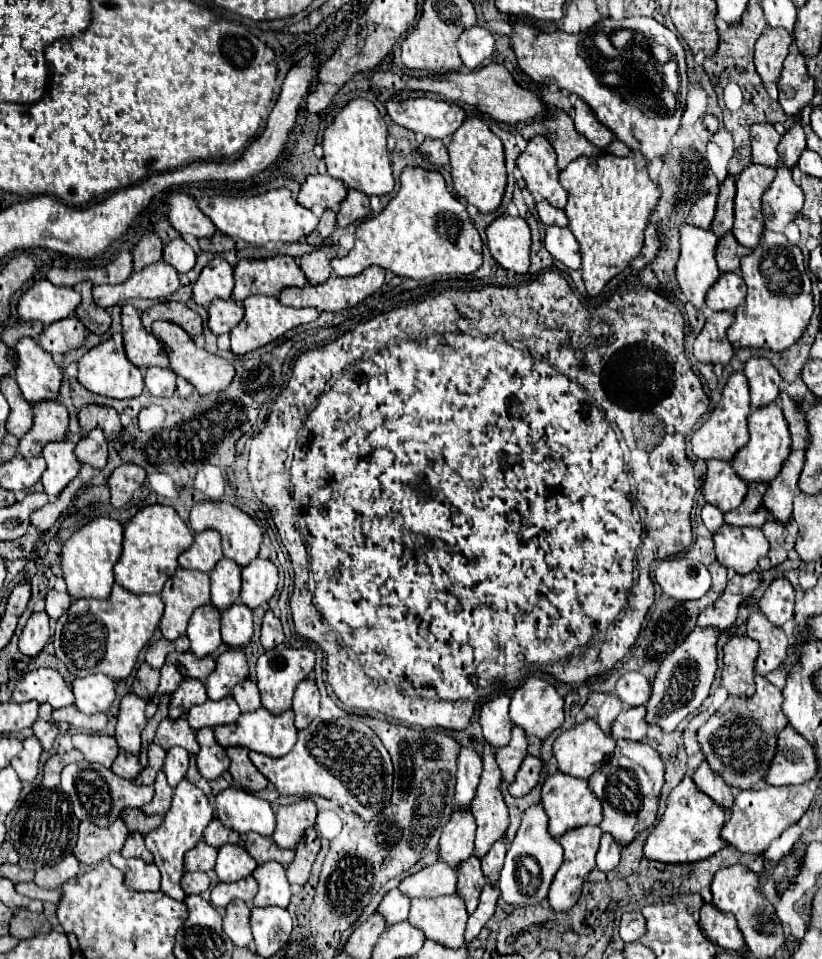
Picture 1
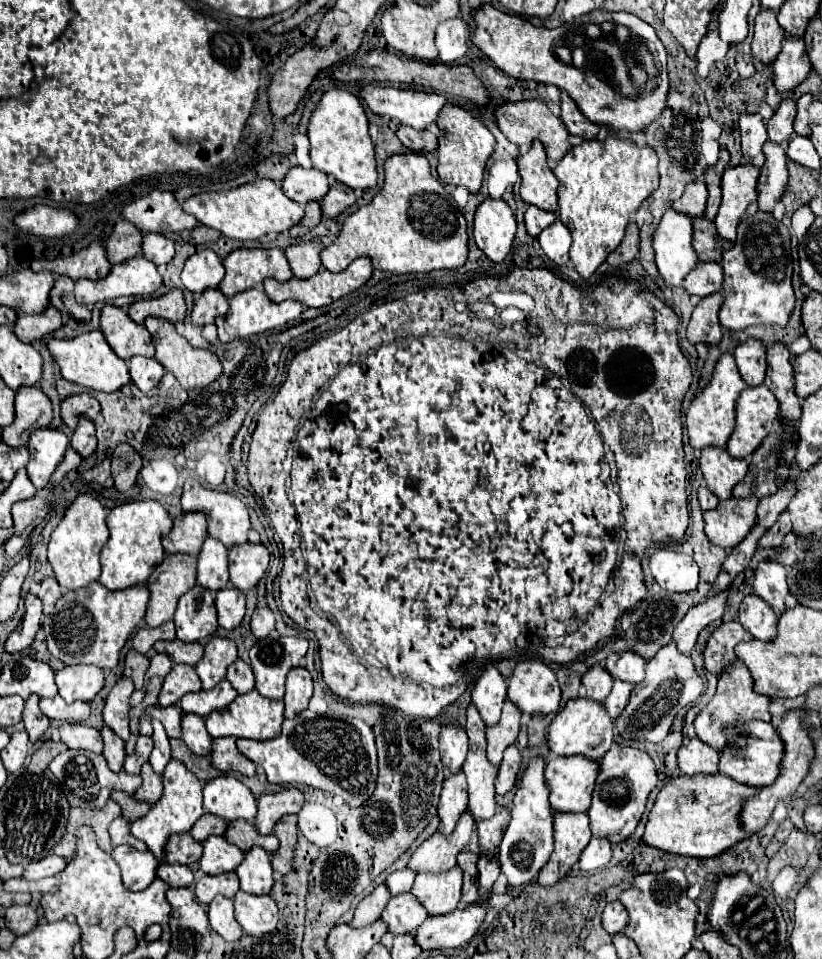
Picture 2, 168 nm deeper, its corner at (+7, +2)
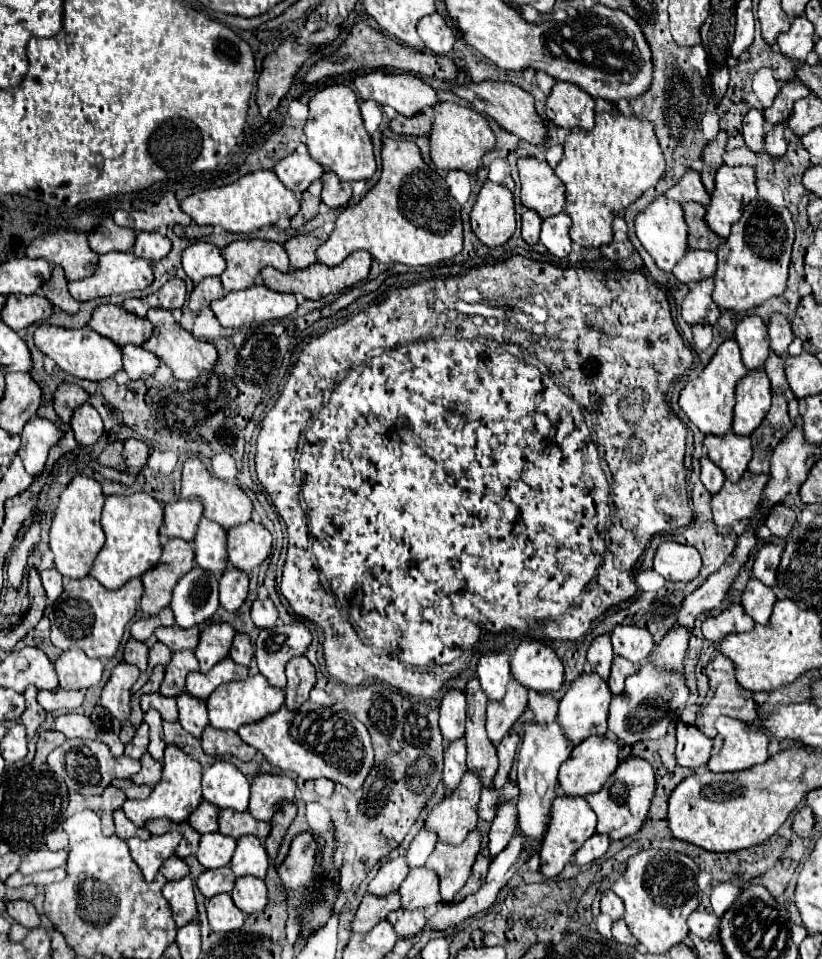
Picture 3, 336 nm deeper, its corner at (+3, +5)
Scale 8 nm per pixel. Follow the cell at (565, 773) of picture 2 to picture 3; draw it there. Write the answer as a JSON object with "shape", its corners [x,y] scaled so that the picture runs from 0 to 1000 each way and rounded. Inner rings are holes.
{"shape":[[[717,769],[714,773],[700,777],[695,789],[680,802],[680,821],[685,823],[685,827],[692,831],[714,831],[717,827],[726,827],[753,798],[751,783],[753,779],[748,773],[729,769]]]}

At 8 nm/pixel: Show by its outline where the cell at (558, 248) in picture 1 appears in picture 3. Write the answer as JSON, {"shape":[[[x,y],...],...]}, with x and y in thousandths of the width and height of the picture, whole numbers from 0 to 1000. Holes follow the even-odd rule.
{"shape":[[[680,222],[680,224],[661,230],[658,253],[668,260],[670,266],[687,270],[695,264],[692,239],[695,239],[695,228],[690,226],[690,222]]]}

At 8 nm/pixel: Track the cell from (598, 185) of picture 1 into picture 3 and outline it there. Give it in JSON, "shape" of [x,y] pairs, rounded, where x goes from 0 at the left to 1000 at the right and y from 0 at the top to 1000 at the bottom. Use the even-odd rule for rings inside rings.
{"shape":[[[738,116],[724,120],[724,132],[719,137],[712,135],[695,135],[695,141],[685,149],[687,160],[680,172],[675,174],[675,182],[687,193],[687,220],[695,226],[695,249],[697,253],[721,260],[743,253],[746,243],[746,228],[763,218],[763,214],[773,212],[787,197],[797,195],[809,178],[809,166],[804,153],[799,149],[794,130],[790,126],[777,126],[775,122],[760,122],[758,118],[743,120]]]}

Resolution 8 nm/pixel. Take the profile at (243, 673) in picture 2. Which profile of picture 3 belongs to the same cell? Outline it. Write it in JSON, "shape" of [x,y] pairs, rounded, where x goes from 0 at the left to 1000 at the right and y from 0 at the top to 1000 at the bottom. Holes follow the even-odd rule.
{"shape":[[[288,660],[286,668],[283,668],[283,673],[281,673],[281,681],[279,681],[279,685],[281,685],[286,691],[296,693],[296,696],[303,693],[305,685],[308,685],[308,675],[305,675],[305,668],[303,668],[300,662]]]}

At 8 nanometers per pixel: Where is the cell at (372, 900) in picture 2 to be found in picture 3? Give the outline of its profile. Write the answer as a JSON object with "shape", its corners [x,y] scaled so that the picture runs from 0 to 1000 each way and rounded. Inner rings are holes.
{"shape":[[[493,894],[476,896],[476,898],[466,900],[466,904],[456,912],[456,917],[449,921],[446,929],[456,935],[468,935],[471,931],[481,931],[485,921],[495,914],[495,910],[498,910],[498,906],[495,906]]]}

